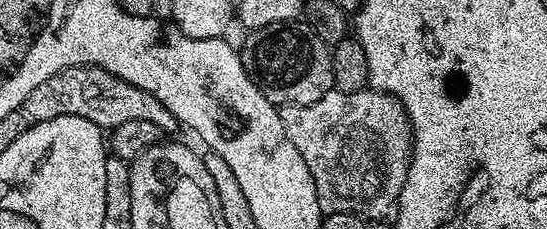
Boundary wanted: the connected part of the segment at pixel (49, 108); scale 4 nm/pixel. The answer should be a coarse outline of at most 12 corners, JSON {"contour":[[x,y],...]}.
{"contour":[[91,64],[39,82],[20,111],[33,124],[134,118],[175,127],[147,90]]}

